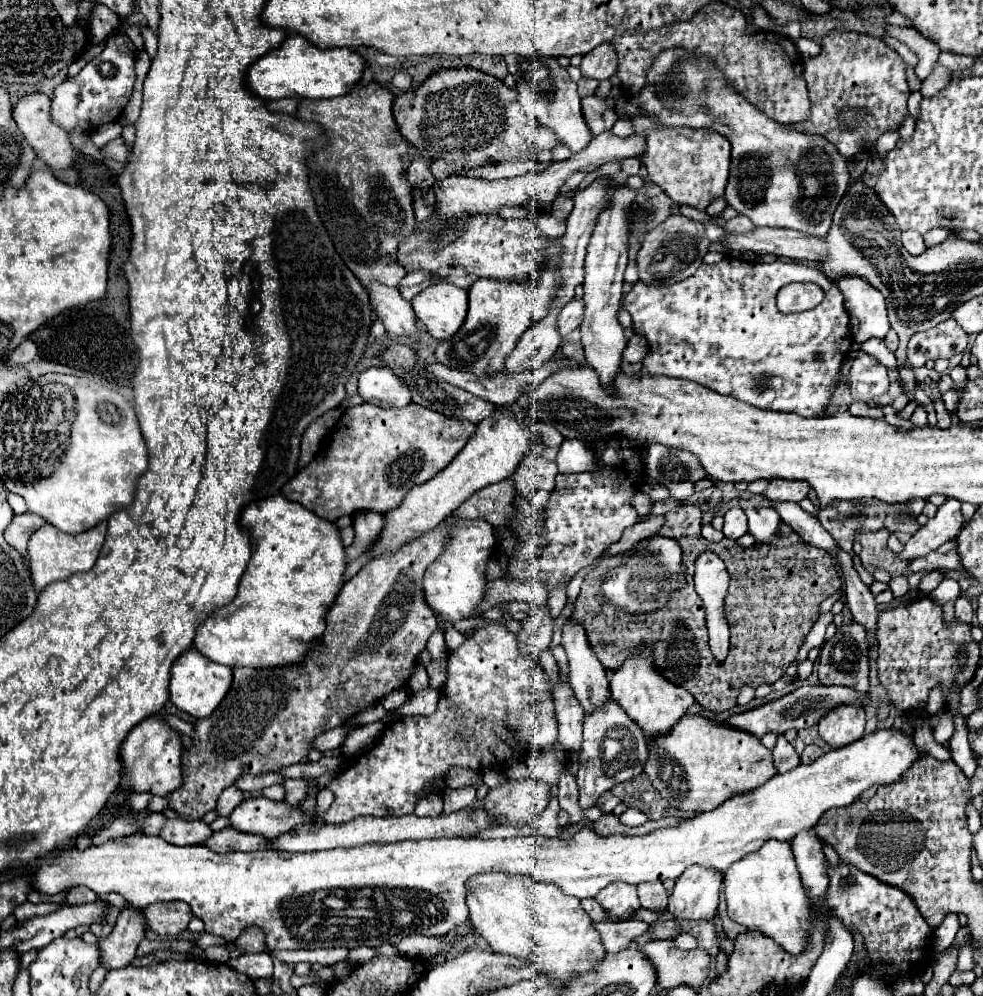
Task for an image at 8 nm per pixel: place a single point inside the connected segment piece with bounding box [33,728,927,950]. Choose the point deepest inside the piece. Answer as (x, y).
(381, 893)

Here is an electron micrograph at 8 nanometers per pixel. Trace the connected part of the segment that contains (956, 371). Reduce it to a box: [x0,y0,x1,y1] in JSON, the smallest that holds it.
[949,364,967,390]

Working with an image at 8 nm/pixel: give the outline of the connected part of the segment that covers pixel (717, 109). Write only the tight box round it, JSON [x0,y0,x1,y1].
[639,50,849,238]

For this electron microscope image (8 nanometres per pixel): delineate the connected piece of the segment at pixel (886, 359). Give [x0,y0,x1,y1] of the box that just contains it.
[861,340,897,368]

